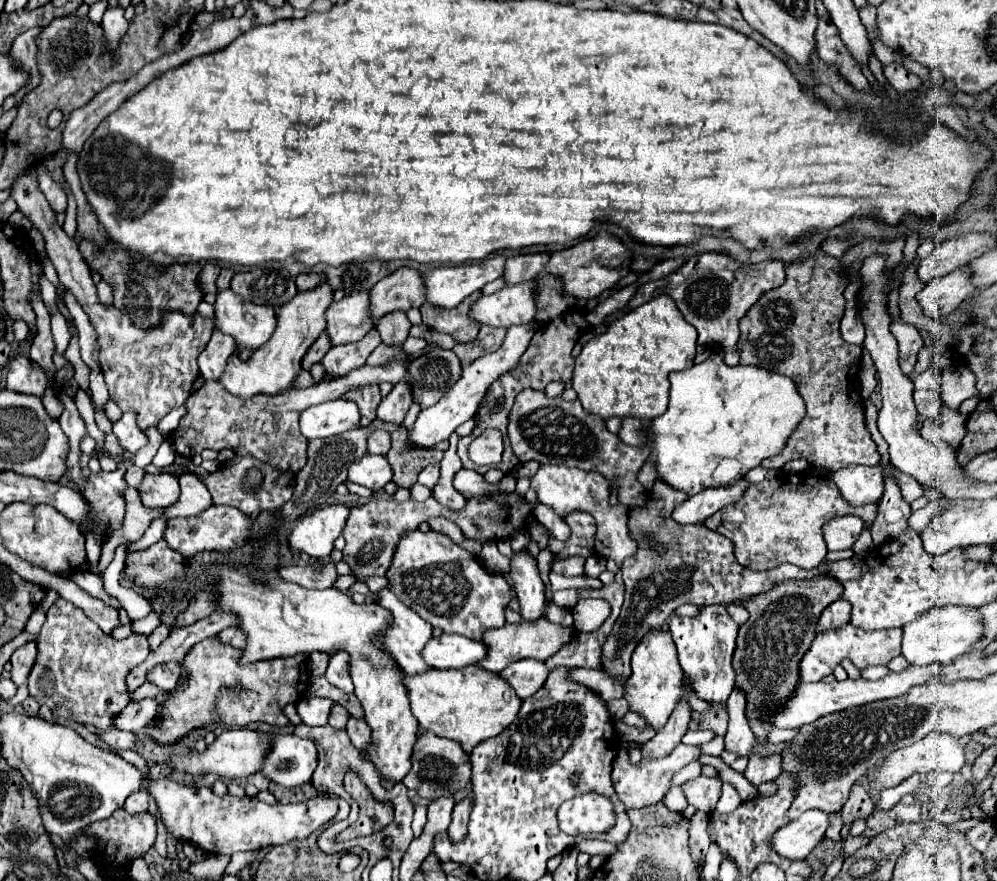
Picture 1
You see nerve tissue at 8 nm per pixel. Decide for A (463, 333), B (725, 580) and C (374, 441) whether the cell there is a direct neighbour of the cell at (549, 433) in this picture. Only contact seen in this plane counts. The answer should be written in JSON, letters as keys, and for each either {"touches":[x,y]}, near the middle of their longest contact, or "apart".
{"A":"apart","B":{"touches":[639,504]},"C":"apart"}

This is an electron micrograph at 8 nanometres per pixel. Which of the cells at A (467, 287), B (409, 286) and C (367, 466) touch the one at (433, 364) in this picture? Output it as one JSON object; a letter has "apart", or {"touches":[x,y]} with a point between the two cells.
{"A":"apart","B":"apart","C":"apart"}

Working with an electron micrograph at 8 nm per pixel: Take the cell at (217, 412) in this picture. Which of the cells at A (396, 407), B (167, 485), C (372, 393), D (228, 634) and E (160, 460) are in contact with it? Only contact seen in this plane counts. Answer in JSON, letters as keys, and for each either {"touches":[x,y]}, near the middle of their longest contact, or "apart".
{"A":{"touches":[401,379]},"B":"apart","C":{"touches":[360,387]},"D":"apart","E":{"touches":[173,445]}}

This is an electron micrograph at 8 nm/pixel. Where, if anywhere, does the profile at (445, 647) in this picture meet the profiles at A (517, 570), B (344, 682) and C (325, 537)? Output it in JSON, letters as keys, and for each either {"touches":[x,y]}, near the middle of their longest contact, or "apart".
{"A":"apart","B":"apart","C":"apart"}

